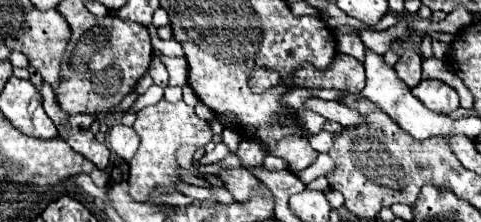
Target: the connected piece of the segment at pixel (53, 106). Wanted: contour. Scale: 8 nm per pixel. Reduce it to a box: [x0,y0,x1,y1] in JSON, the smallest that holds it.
[43,84,109,170]

